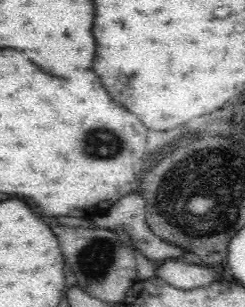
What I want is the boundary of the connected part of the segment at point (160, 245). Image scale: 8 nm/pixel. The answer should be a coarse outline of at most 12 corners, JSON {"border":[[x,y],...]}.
{"border":[[123,195],[92,218],[96,227],[124,227],[133,245],[155,262],[184,253],[146,224],[144,198]]}

